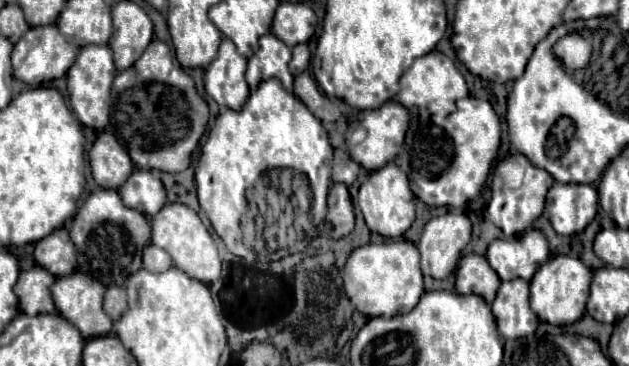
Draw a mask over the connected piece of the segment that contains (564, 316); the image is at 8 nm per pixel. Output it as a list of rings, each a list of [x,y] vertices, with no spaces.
[[[569,255],[551,257],[537,269],[537,273],[531,279],[531,309],[541,321],[547,321],[551,325],[573,325],[585,315],[587,289],[591,285],[591,277],[593,271],[587,265],[583,265],[581,259]]]

